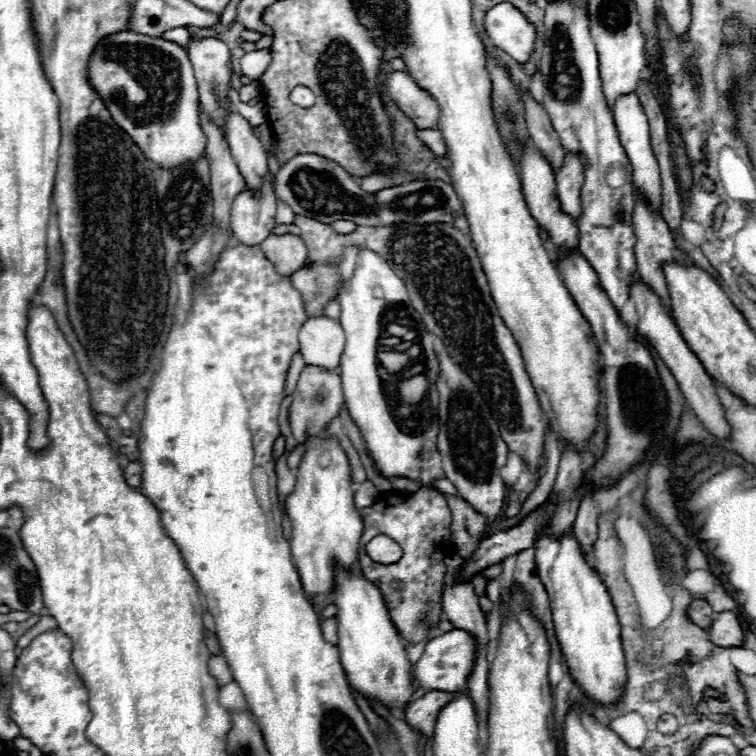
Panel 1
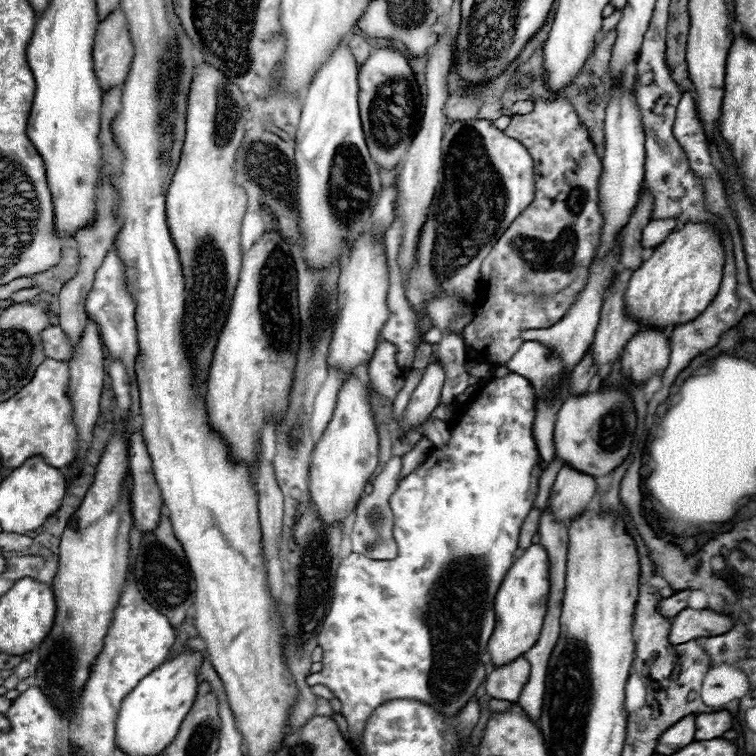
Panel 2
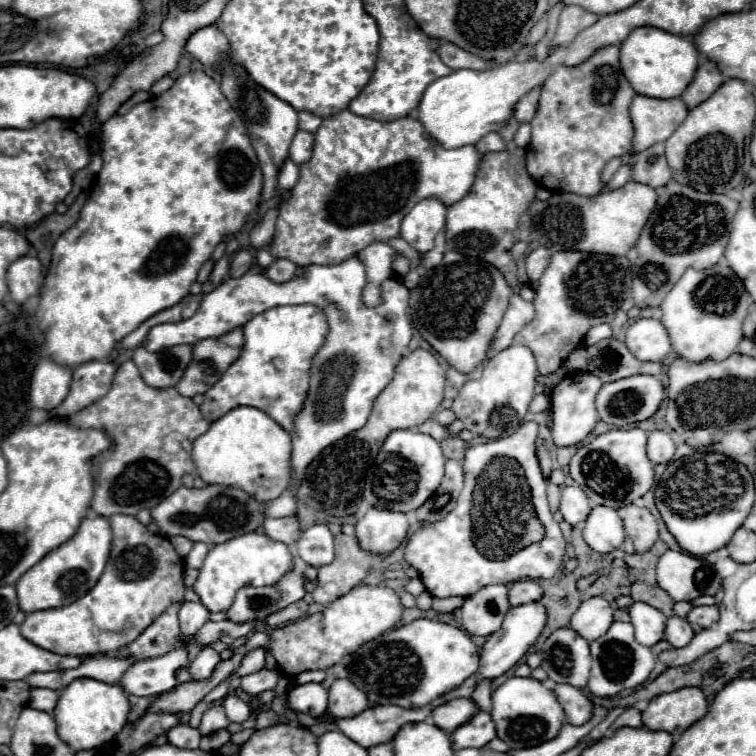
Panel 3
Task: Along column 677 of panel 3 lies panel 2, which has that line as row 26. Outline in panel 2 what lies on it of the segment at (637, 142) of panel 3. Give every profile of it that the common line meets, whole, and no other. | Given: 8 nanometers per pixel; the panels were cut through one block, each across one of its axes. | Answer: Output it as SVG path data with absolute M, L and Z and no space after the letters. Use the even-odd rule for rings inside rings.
M116 8L98 24L94 38L92 60L100 88L108 90L120 86L128 76L132 58L134 44L130 40L128 22L124 12Z

